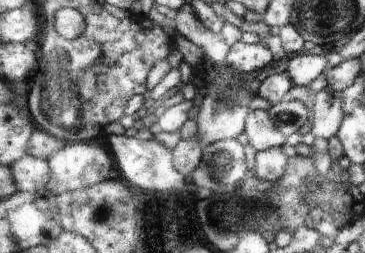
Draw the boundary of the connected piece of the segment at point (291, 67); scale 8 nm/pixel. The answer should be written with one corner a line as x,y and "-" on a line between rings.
300,54
300,56
289,59
284,71
288,74
294,85
310,86
323,76
330,66
326,56
315,56

